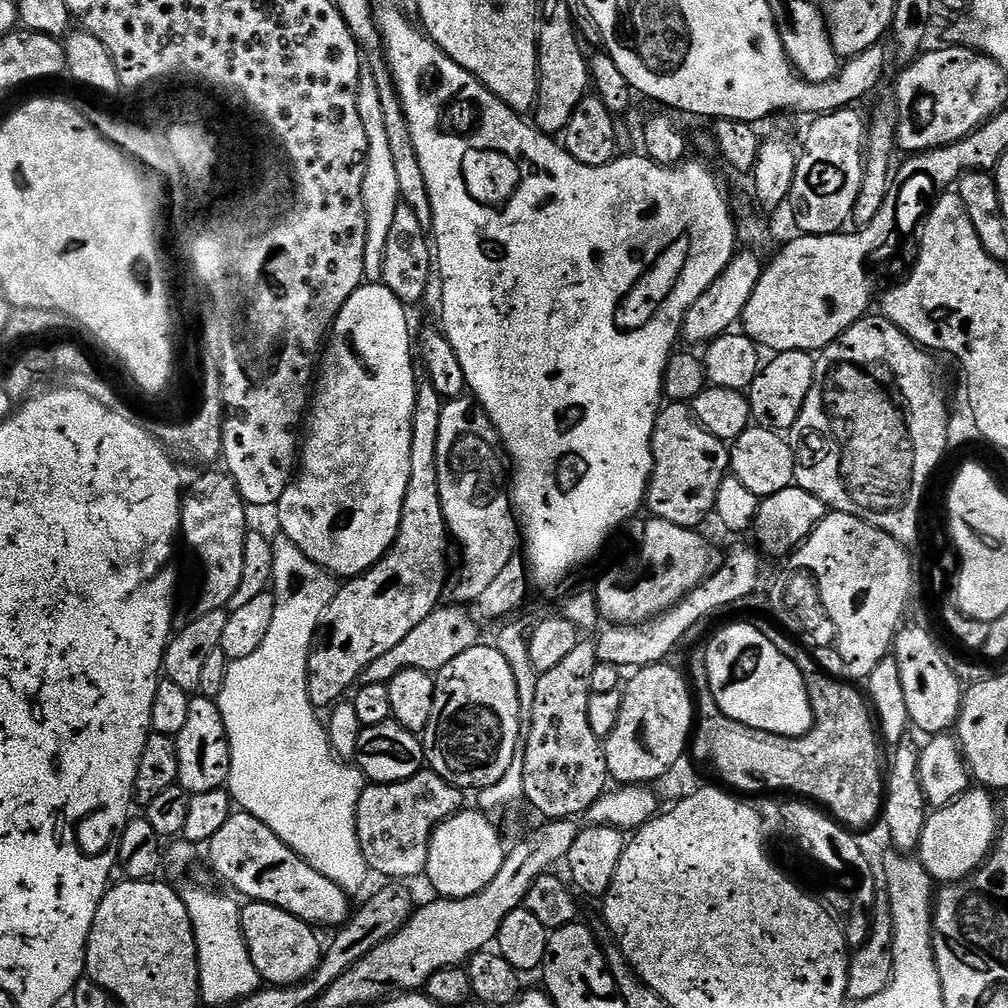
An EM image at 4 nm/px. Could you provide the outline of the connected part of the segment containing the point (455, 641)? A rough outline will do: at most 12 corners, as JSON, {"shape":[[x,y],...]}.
{"shape":[[438,606],[398,646],[370,662],[363,683],[407,668],[439,674],[481,643],[477,617]]}

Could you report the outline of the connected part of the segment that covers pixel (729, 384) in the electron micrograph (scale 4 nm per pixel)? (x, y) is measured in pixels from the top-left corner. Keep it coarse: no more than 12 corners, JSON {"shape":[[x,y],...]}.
{"shape":[[740,330],[668,357],[663,395],[691,402],[706,386],[744,392],[757,343]]}

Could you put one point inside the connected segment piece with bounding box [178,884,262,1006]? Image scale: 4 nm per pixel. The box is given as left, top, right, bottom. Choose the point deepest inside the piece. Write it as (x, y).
(227, 973)

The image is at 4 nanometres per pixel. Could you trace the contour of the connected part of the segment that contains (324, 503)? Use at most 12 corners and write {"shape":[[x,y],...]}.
{"shape":[[409,309],[332,323],[279,531],[333,577],[388,553],[410,478]]}

